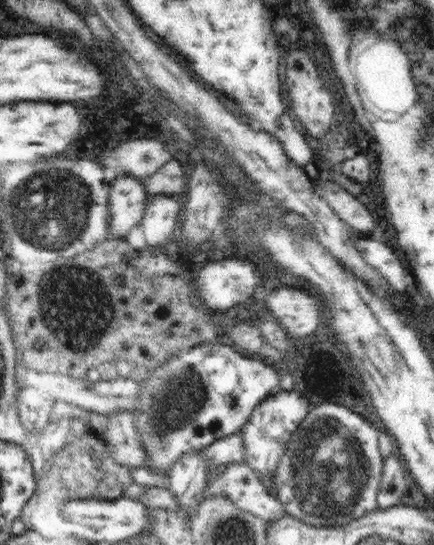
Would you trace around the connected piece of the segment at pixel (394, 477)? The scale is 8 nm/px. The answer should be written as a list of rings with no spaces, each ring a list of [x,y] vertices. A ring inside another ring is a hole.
[[[387,450],[383,451],[382,458],[384,463],[377,490],[376,509],[387,510],[409,500],[409,494],[413,492],[413,483],[404,461],[401,462],[399,458],[387,454]],[[407,484],[411,486],[411,490],[407,488]]]

